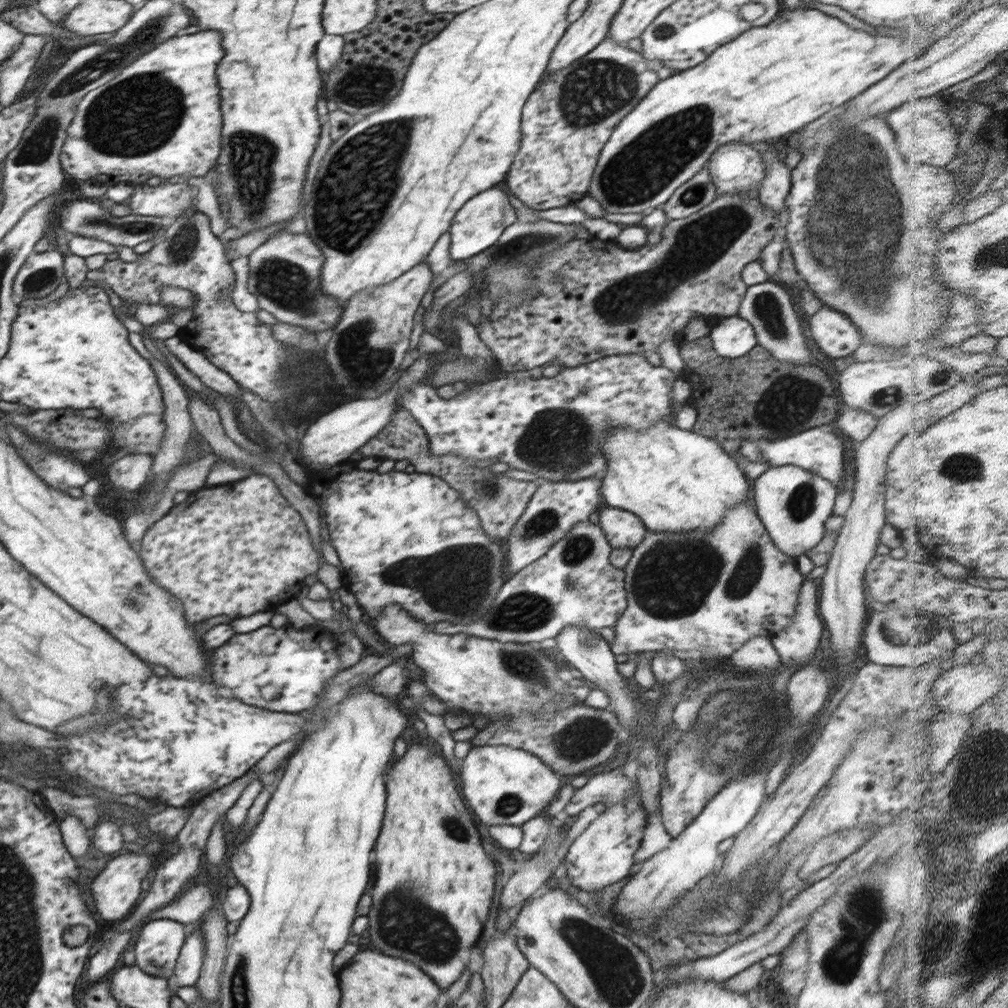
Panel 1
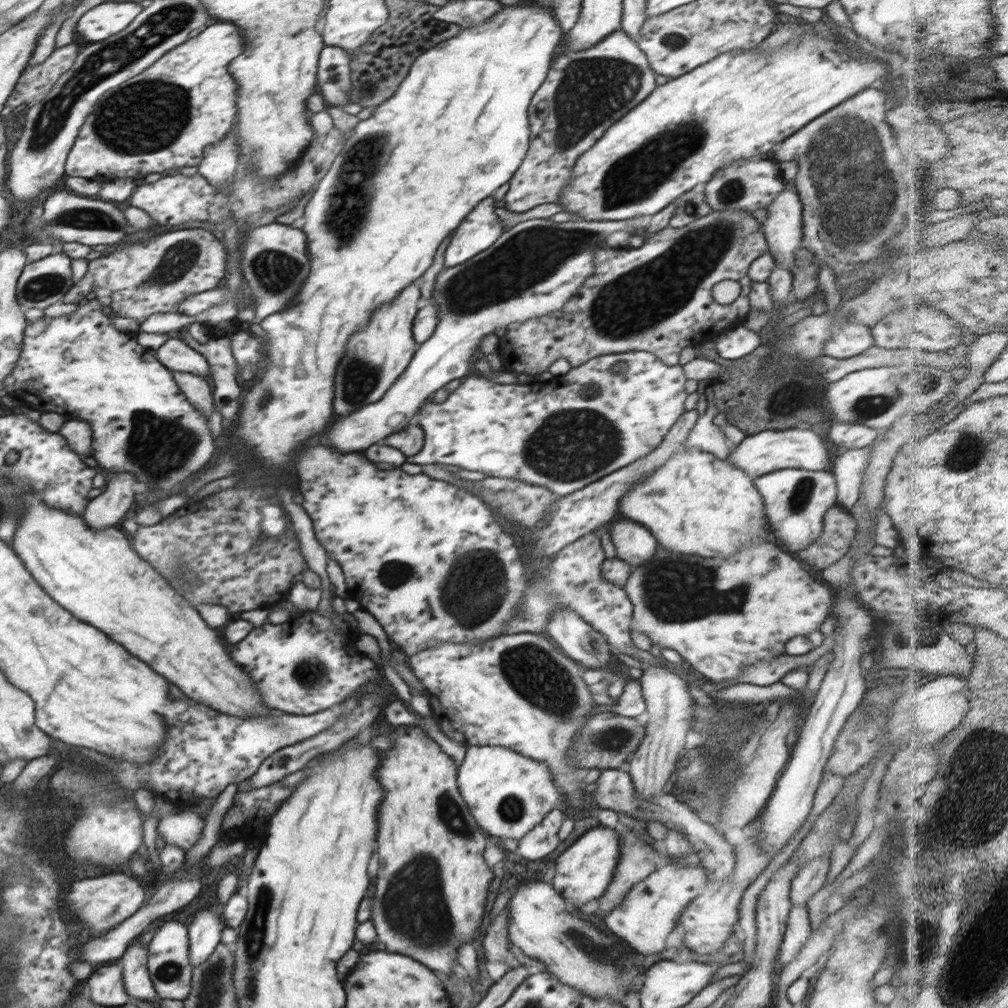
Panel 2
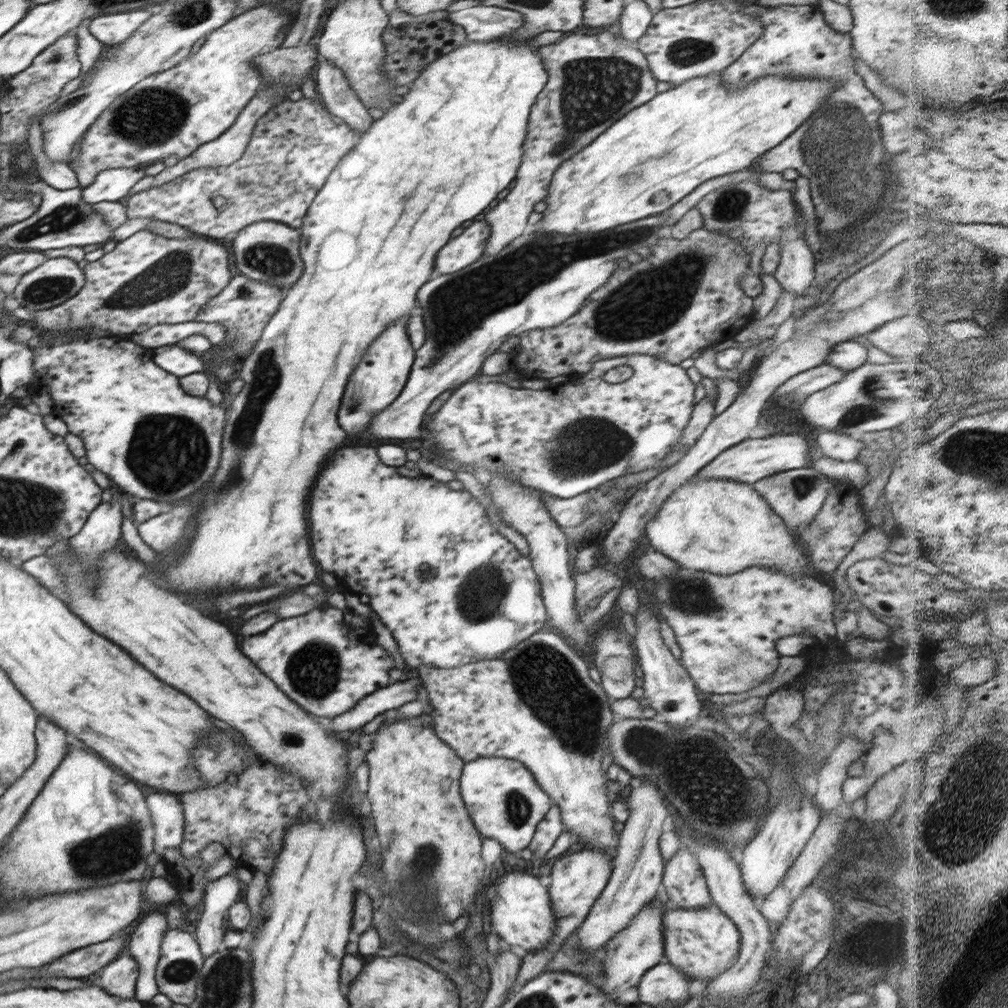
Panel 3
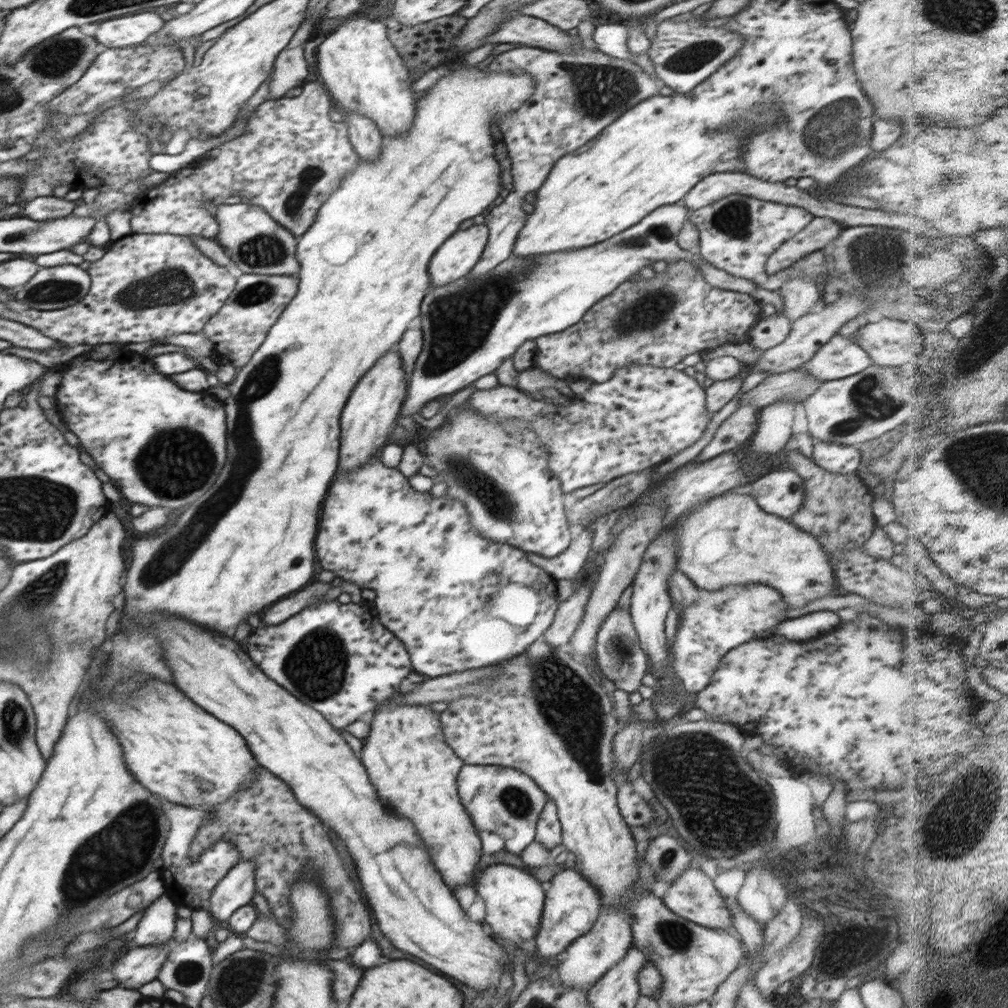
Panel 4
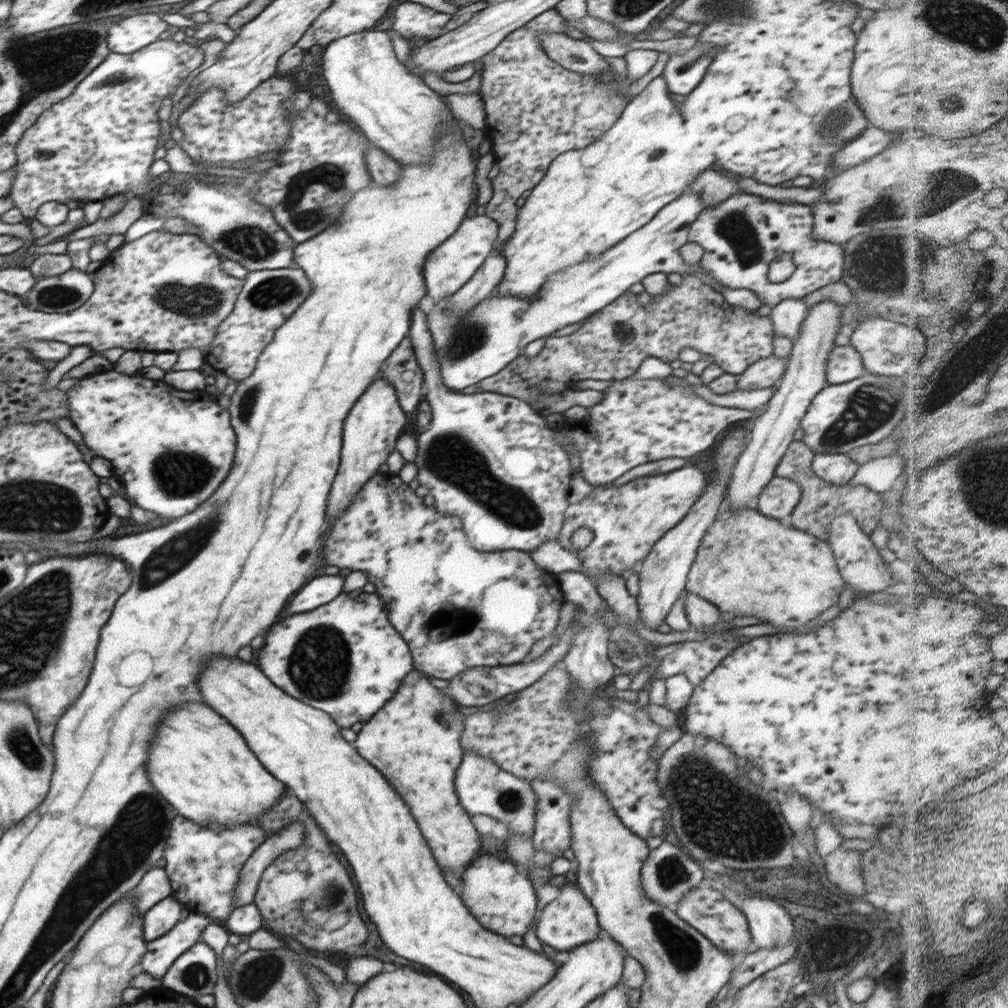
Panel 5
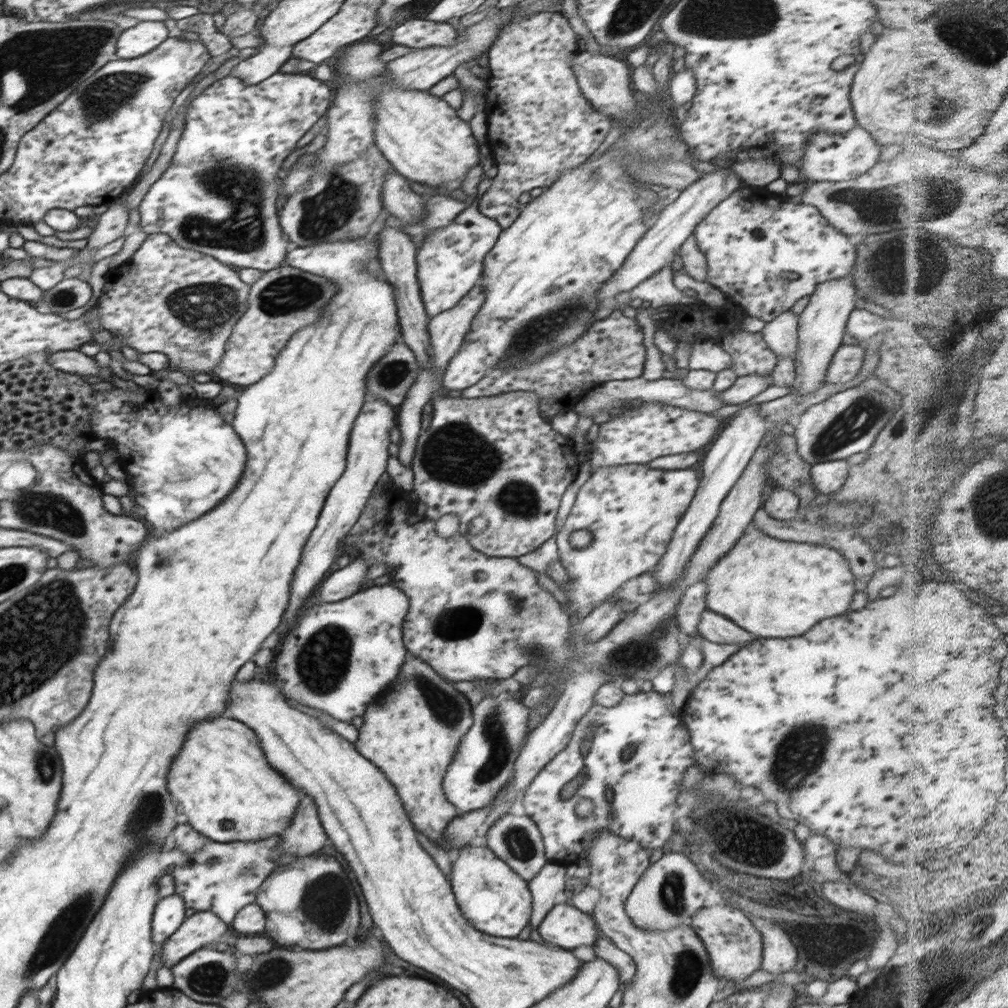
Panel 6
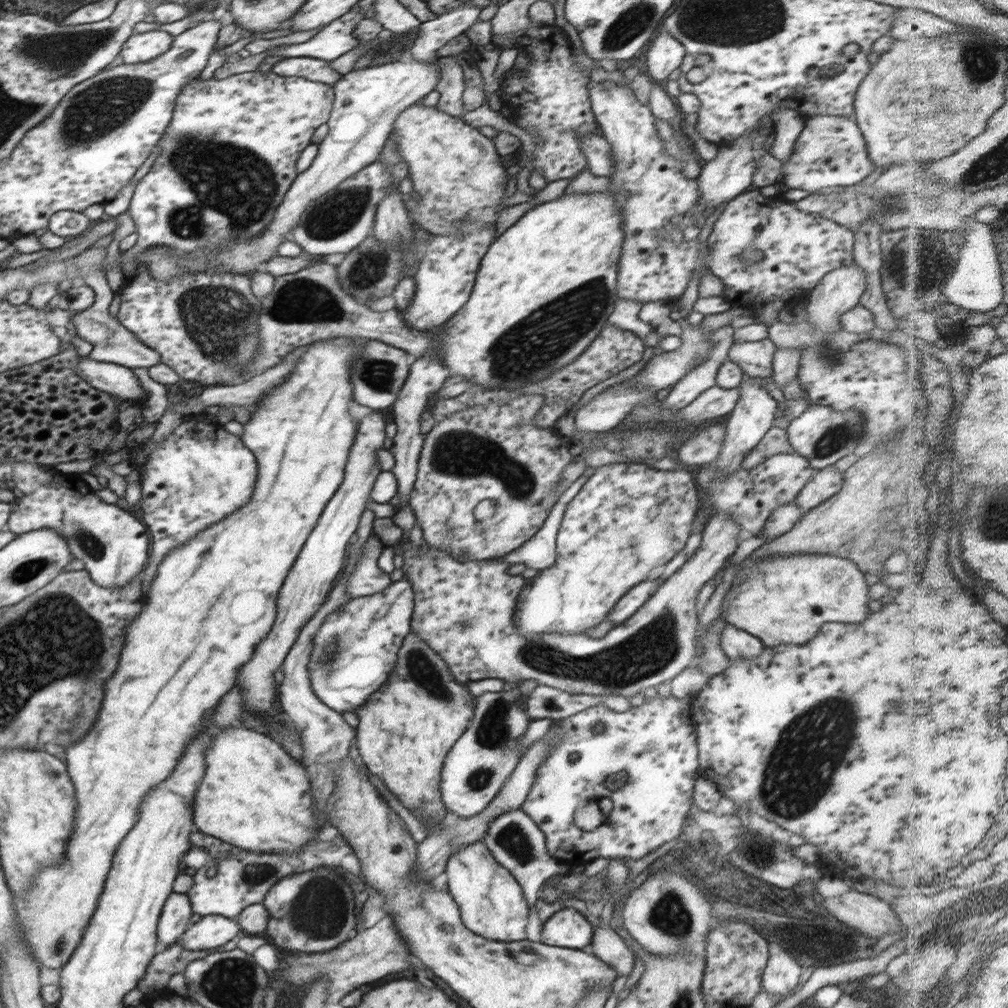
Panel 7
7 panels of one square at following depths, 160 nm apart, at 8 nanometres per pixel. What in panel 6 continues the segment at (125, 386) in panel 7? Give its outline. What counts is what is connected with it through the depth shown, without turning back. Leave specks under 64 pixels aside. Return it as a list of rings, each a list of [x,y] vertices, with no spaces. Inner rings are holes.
[[[79,349],[49,352],[49,364],[57,370],[80,376],[100,376],[102,380],[113,376],[109,367],[98,368],[97,361],[96,357],[86,356]]]

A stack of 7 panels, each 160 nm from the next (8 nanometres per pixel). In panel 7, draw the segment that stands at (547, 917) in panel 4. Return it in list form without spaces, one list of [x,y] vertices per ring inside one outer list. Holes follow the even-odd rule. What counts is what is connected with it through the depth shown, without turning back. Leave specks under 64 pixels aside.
[[[576,910],[556,912],[542,928],[542,940],[550,946],[582,949],[593,939],[593,928],[590,922]]]

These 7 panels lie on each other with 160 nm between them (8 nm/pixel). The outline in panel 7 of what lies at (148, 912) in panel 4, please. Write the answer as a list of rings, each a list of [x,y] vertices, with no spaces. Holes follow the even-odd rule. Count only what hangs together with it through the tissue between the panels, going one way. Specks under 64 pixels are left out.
[[[172,891],[164,903],[157,926],[159,942],[167,947],[180,940],[190,926],[192,905],[186,893]]]

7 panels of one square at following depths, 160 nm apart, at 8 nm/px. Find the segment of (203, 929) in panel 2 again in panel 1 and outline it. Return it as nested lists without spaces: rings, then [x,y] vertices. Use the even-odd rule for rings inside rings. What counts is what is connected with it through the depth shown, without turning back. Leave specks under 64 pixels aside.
[[[196,928],[185,937],[173,978],[167,980],[167,988],[171,996],[174,996],[178,988],[193,986],[198,980],[203,960],[205,957],[205,938],[203,932]]]

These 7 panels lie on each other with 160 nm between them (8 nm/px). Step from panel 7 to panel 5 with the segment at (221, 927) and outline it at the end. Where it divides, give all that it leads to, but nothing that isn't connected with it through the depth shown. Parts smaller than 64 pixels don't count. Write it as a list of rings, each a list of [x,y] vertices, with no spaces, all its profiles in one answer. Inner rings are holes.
[[[190,913],[184,921],[178,921],[172,930],[147,943],[147,953],[142,957],[137,972],[161,979],[175,960],[201,941],[202,932],[210,923],[212,917],[204,913]]]

